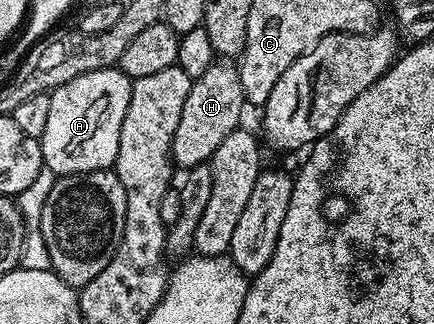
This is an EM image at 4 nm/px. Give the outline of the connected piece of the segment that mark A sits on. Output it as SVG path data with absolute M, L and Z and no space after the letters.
M120 68L87 71L71 83L63 83L58 89L49 93L51 107L47 114L47 128L41 136L41 150L45 167L56 175L67 173L90 173L100 169L112 170L119 155L119 127L123 127L123 115L127 115L127 103L131 103L133 81Z

